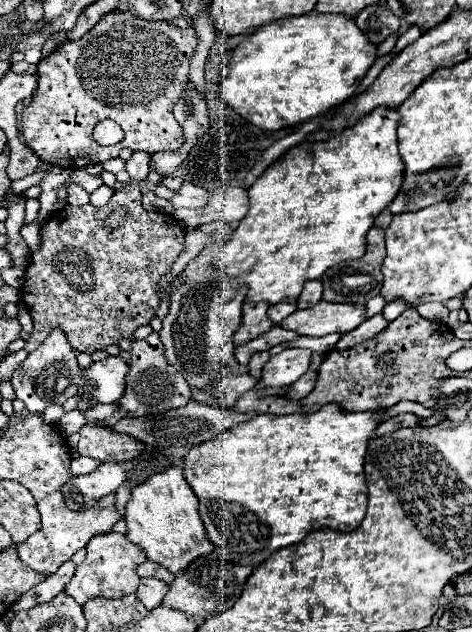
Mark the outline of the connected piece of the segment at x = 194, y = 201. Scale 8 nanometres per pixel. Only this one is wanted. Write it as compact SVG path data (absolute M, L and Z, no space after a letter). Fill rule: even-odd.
M184 182L180 190L174 192L174 196L170 198L174 208L202 208L208 202L208 192L200 186L194 186L190 182Z

